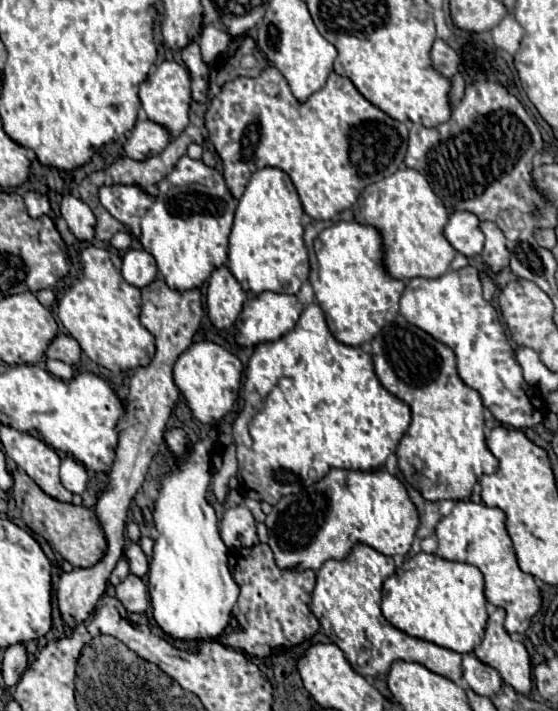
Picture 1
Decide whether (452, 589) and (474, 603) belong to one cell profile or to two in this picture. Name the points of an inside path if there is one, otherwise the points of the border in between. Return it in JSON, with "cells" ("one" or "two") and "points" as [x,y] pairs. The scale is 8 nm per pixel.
{"cells":"one","points":[[462,602]]}

